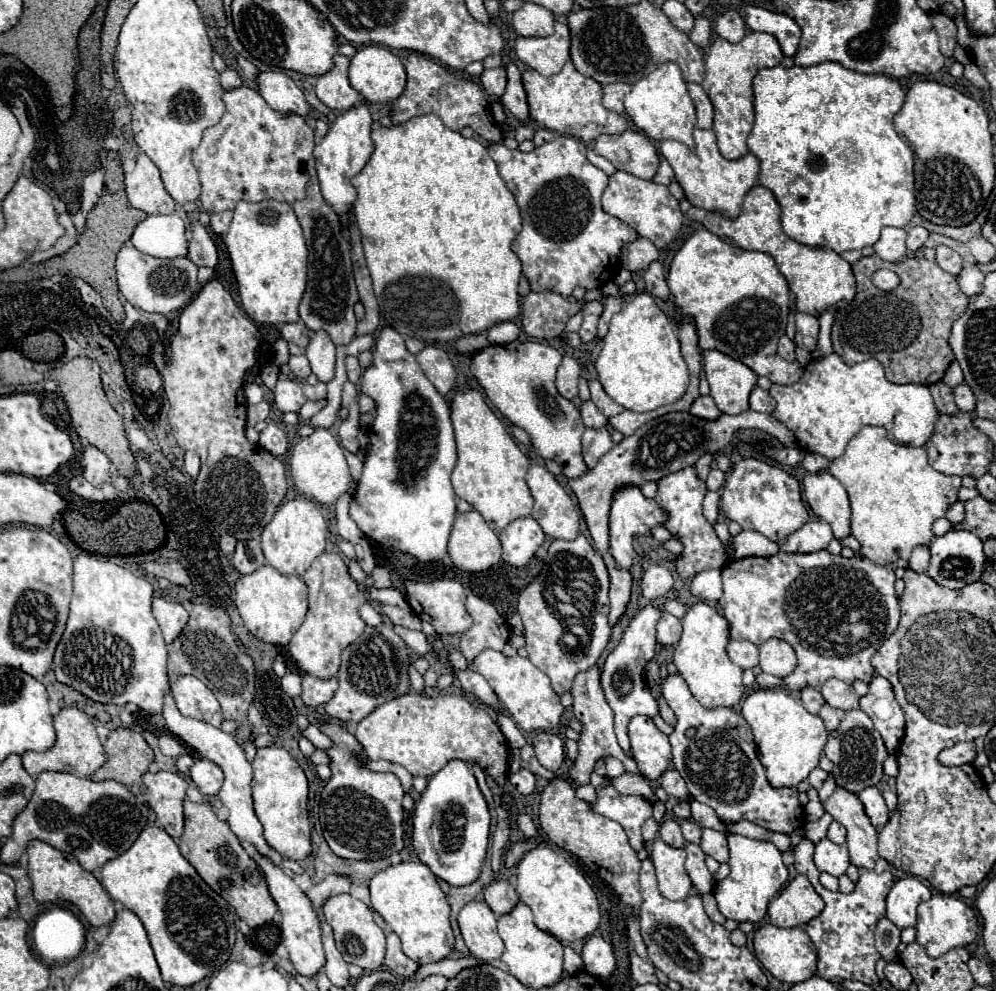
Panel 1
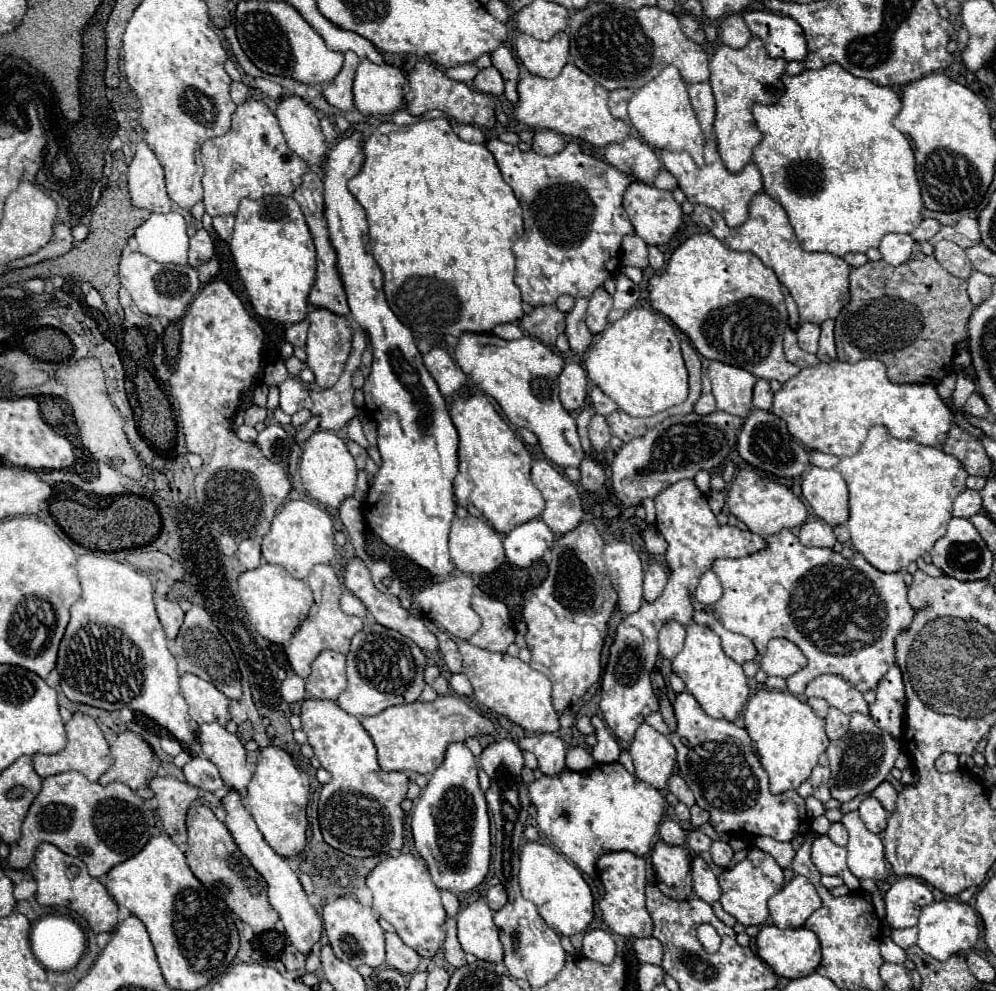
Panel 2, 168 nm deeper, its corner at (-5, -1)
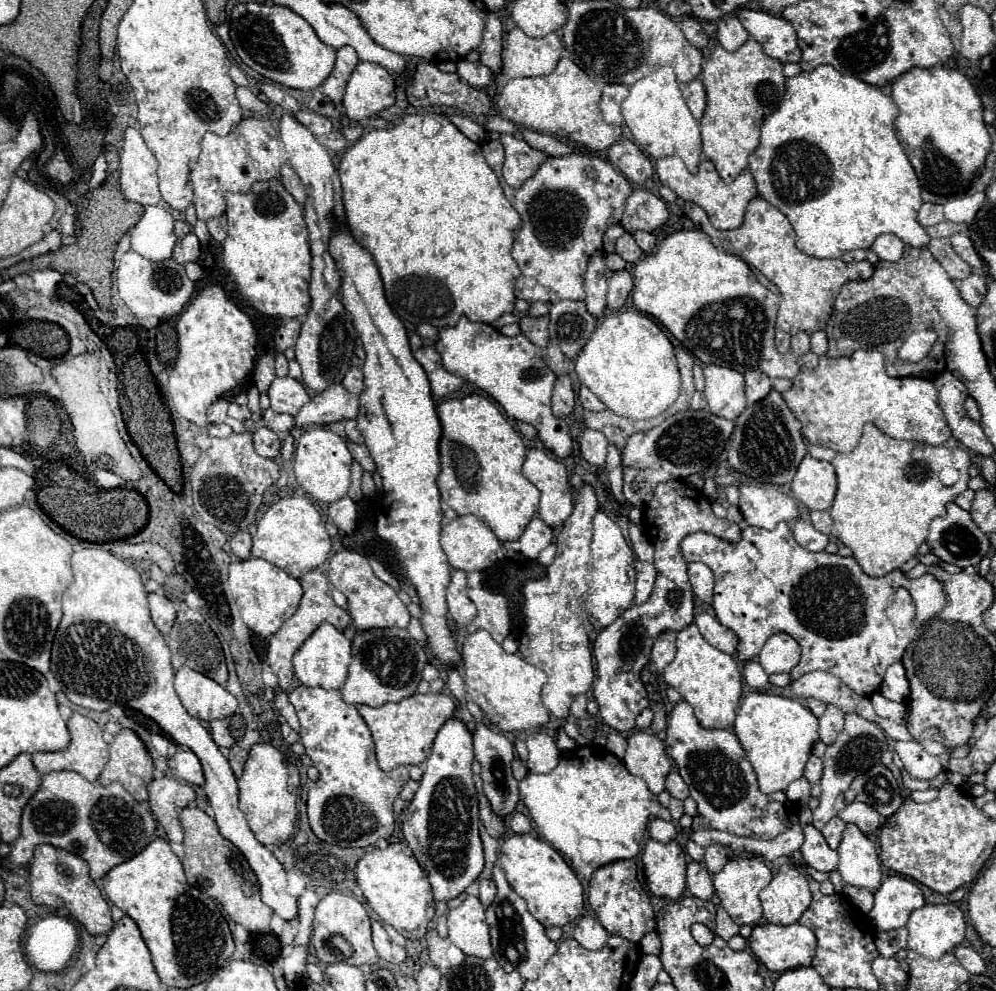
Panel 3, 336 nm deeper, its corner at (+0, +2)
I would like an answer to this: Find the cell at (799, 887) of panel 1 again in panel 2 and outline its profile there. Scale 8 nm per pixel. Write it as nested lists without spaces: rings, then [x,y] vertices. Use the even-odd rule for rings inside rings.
[[[795,876],[783,890],[769,898],[769,912],[779,928],[801,928],[819,908],[821,898],[805,876]]]

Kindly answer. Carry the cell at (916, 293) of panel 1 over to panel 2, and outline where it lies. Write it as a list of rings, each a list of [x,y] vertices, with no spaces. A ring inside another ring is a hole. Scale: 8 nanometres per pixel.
[[[925,256],[923,260],[909,260],[909,262],[901,264],[901,266],[889,266],[889,264],[885,262],[885,260],[879,260],[879,262],[867,262],[867,264],[863,264],[863,266],[857,266],[857,268],[853,268],[853,270],[851,270],[851,276],[849,276],[849,278],[851,278],[851,284],[849,284],[849,292],[851,292],[851,302],[849,302],[849,304],[847,304],[847,306],[845,306],[843,310],[841,310],[841,314],[839,314],[839,316],[837,316],[837,320],[835,320],[835,344],[837,344],[837,354],[839,354],[839,360],[843,360],[843,362],[859,362],[859,360],[865,360],[865,358],[875,358],[875,360],[881,360],[881,362],[883,362],[883,364],[887,366],[887,376],[889,376],[889,380],[891,380],[893,384],[939,384],[939,380],[941,380],[941,378],[943,378],[943,376],[945,376],[945,374],[947,374],[947,372],[949,372],[949,370],[953,368],[953,358],[955,358],[957,346],[959,346],[961,342],[965,342],[965,340],[967,340],[967,320],[969,320],[969,316],[971,316],[971,312],[973,312],[973,308],[975,308],[975,306],[971,304],[969,296],[967,296],[967,282],[965,282],[965,280],[961,280],[961,278],[955,278],[955,276],[953,276],[953,274],[949,274],[949,272],[947,272],[945,268],[941,268],[941,266],[939,266],[939,262],[937,262],[937,260],[933,258],[933,256]],[[923,306],[925,306],[925,314],[929,314],[931,322],[929,322],[929,326],[927,326],[927,324],[925,324],[923,320],[919,320],[917,324],[919,324],[921,332],[917,332],[917,330],[915,330],[915,326],[907,326],[907,322],[909,322],[909,320],[917,320],[917,312],[921,310],[919,314],[923,314]]]

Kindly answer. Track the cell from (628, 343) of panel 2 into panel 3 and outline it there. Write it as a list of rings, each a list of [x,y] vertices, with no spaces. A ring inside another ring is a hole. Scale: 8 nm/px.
[[[640,311],[604,315],[576,357],[576,375],[608,409],[628,419],[652,419],[680,395],[675,348],[664,329]]]

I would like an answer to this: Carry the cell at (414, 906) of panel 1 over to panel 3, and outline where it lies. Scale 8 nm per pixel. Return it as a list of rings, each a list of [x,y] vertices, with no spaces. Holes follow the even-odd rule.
[[[390,843],[386,849],[368,851],[356,865],[356,883],[376,915],[390,923],[406,939],[420,939],[436,915],[432,887],[416,857],[404,843]]]

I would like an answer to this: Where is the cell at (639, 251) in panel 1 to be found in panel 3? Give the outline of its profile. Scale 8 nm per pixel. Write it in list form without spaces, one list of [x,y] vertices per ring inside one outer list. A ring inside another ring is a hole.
[[[624,233],[618,241],[616,241],[616,253],[626,261],[626,263],[636,263],[642,259],[642,249],[636,245],[634,237],[630,233]]]

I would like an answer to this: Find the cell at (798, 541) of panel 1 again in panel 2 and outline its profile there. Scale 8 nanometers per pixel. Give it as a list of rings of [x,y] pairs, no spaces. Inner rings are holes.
[[[813,520],[813,522],[805,522],[799,528],[799,542],[805,546],[833,548],[837,538],[835,538],[833,528],[829,524],[825,524],[823,520]]]

